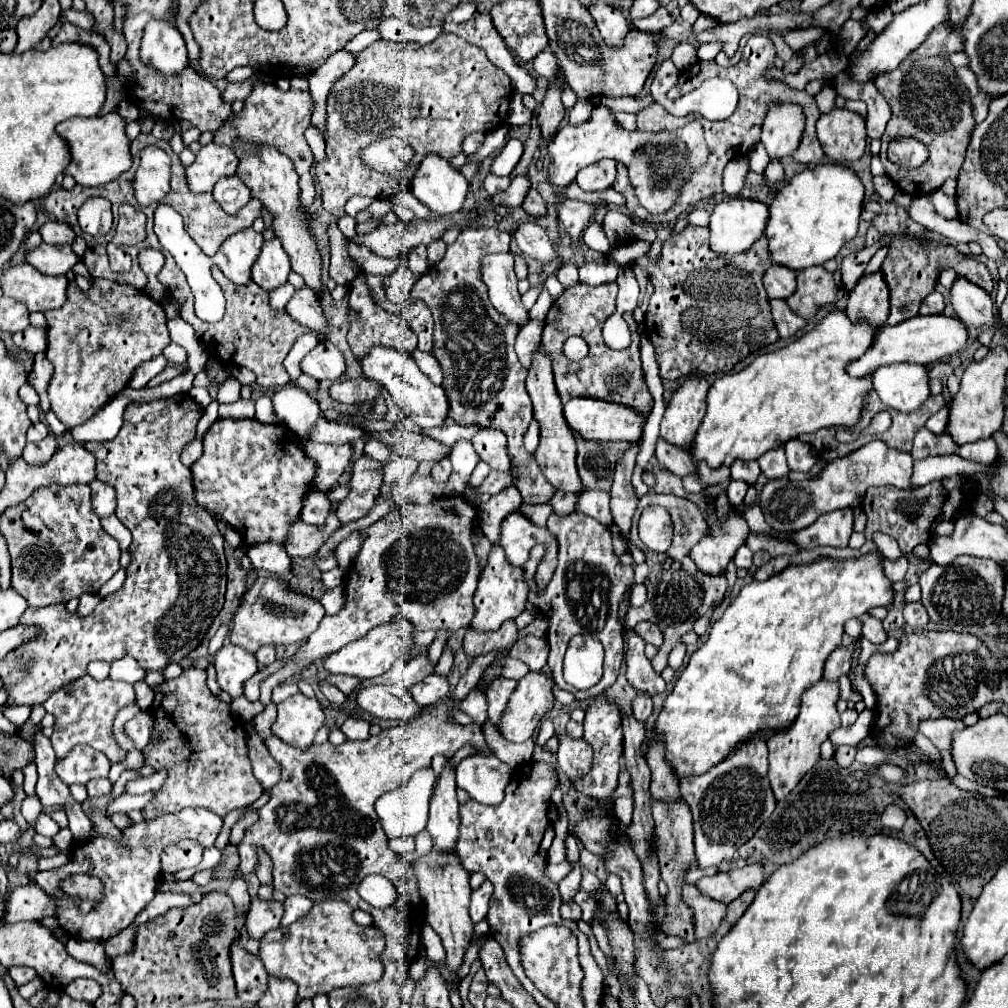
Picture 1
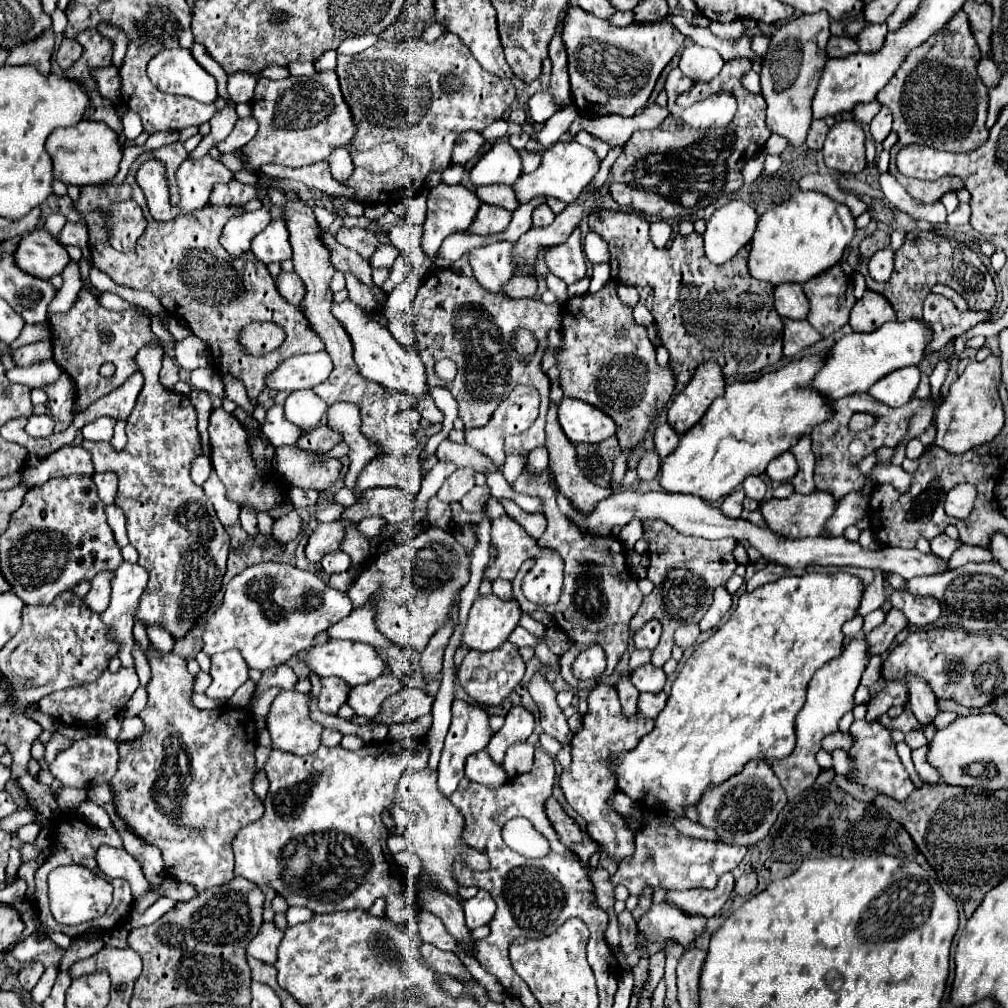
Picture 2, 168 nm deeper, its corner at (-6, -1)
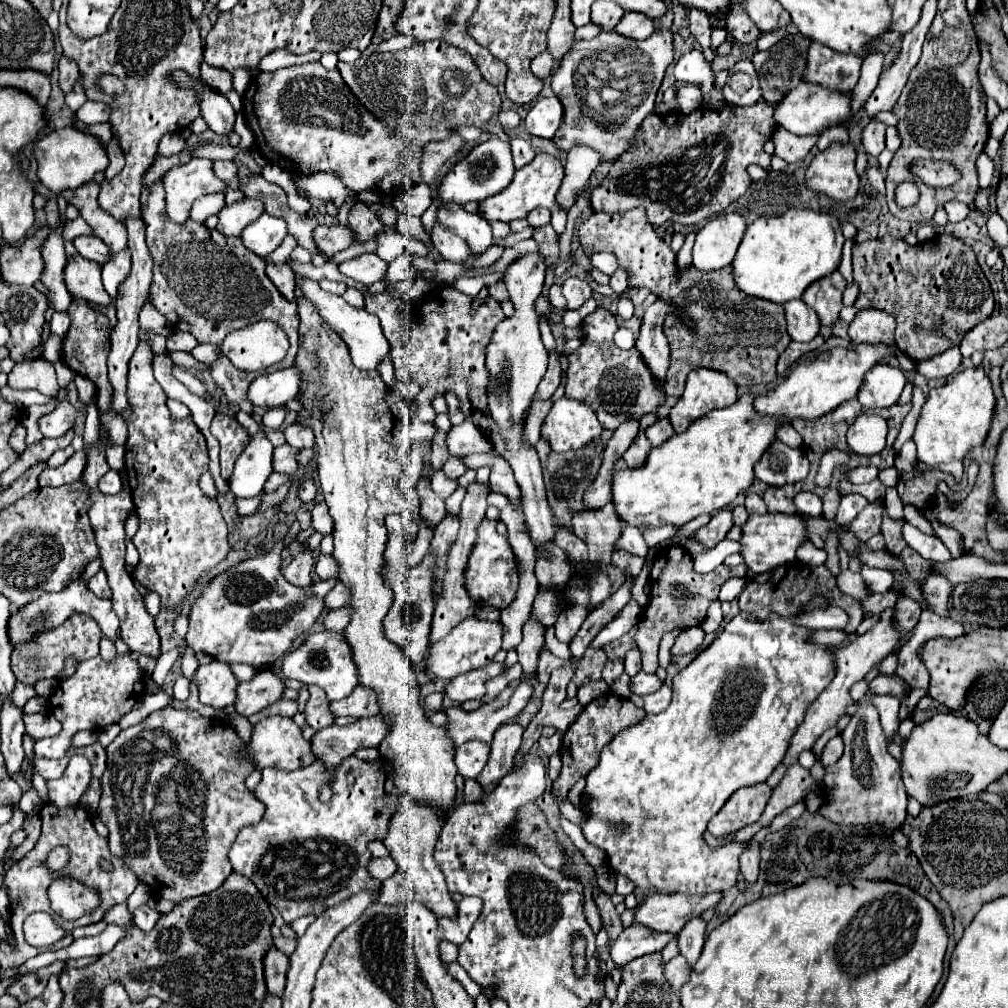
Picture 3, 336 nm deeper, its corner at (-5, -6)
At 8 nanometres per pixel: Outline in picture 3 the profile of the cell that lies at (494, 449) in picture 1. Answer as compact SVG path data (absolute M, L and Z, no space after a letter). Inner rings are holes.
M464 421L462 425L456 425L446 433L446 447L452 457L466 457L470 453L490 453L492 451L490 441L470 421Z

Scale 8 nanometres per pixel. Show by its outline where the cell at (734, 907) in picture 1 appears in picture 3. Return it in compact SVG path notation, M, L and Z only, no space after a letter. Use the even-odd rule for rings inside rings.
M752 839L748 849L740 855L740 871L746 883L754 883L754 879L758 877L758 865L760 865L760 843Z

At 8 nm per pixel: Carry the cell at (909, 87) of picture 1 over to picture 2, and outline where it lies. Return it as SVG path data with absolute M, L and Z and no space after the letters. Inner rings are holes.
M961 10L947 26L931 36L919 50L907 56L907 62L895 72L895 78L877 94L877 100L893 114L893 130L899 140L891 148L889 174L917 200L937 202L943 194L963 188L957 176L943 176L939 180L903 180L895 170L895 156L905 144L925 144L947 152L967 152L979 148L987 140L987 86L977 76L977 62L981 50L969 30L967 14Z

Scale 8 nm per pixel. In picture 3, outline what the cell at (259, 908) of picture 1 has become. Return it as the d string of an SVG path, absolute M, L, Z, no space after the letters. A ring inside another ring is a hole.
M270 947L270 951L266 953L266 959L264 959L264 975L266 975L268 991L272 995L282 997L284 983L286 983L286 971L288 971L288 955Z

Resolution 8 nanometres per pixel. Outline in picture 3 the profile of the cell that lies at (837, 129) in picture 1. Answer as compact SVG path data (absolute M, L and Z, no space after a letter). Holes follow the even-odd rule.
M832 143L830 149L816 155L806 169L804 183L810 191L816 191L834 201L850 201L856 197L860 179L854 171L856 151L852 143Z

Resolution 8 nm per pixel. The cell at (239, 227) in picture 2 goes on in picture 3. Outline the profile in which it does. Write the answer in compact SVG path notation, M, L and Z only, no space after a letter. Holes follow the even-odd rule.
M242 199L238 203L232 205L224 205L218 211L218 231L222 231L224 235L236 235L240 237L242 229L258 219L258 215L264 213L264 205L258 199Z

